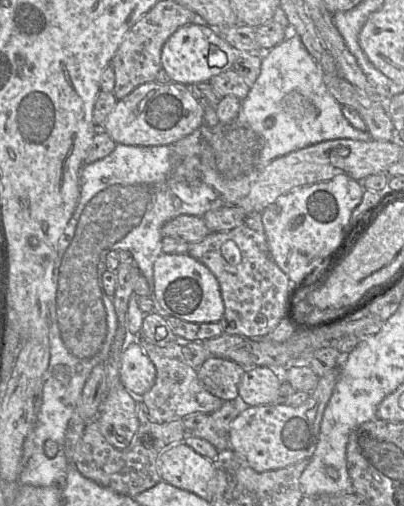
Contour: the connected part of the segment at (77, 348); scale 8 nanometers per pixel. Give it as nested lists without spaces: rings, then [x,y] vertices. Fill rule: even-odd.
[[[287,36],[271,50],[262,52],[261,73],[247,97],[242,100],[240,112],[232,122],[218,123],[214,127],[202,125],[179,141],[162,146],[117,144],[108,156],[82,167],[79,200],[59,239],[54,269],[55,297],[49,307],[50,361],[44,375],[42,405],[34,429],[23,444],[18,486],[52,486],[53,481],[69,469],[64,452],[68,422],[92,369],[108,358],[117,330],[113,300],[106,294],[102,281],[110,251],[127,250],[132,253],[141,274],[148,281],[154,299],[154,263],[163,253],[162,227],[165,223],[180,215],[203,217],[210,210],[236,206],[249,193],[259,173],[278,157],[323,141],[371,140],[368,132],[354,128],[344,117],[342,105],[325,85],[324,75],[325,72],[308,52],[300,36]],[[50,439],[58,444],[58,453],[53,459],[49,459],[44,452],[44,444]]]

